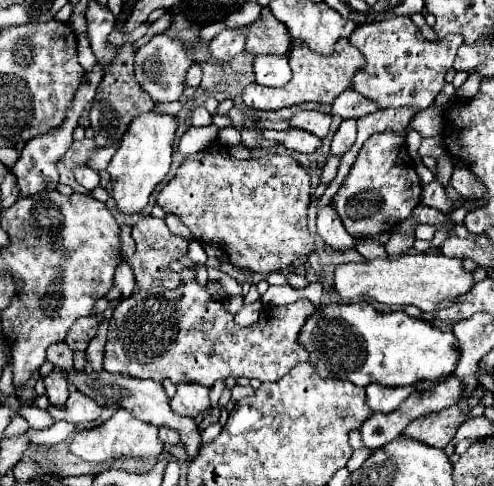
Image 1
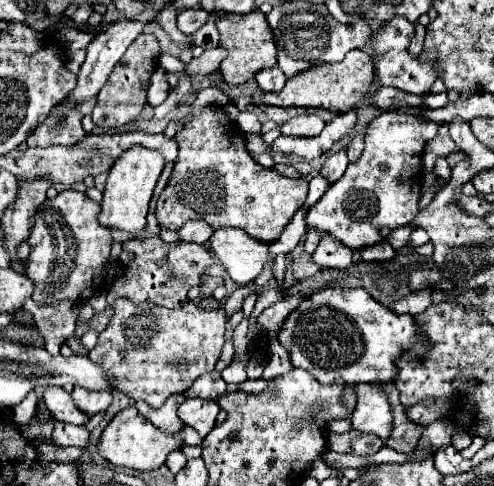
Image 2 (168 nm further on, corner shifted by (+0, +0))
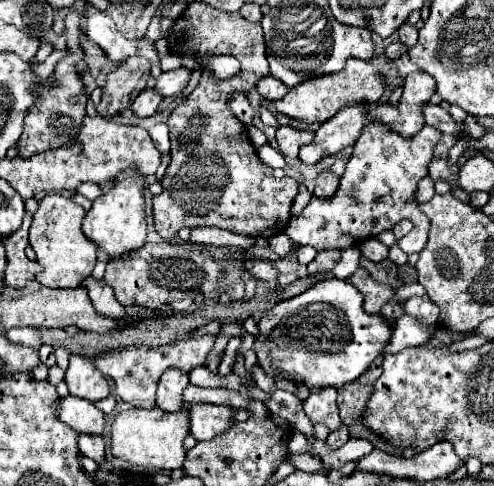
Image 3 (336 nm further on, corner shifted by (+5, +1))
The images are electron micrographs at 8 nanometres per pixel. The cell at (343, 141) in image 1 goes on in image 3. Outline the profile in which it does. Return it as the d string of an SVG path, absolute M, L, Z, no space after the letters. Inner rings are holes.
M330 168L320 170L320 172L318 172L318 178L316 178L314 196L318 196L318 198L334 196L334 192L336 192L338 184L340 184L340 176L338 176L338 174L334 174Z

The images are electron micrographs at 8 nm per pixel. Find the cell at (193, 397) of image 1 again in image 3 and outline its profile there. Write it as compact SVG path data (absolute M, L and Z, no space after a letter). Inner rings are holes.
M190 404L190 434L196 440L210 440L216 434L224 432L232 422L234 410L228 406L216 406L216 404Z

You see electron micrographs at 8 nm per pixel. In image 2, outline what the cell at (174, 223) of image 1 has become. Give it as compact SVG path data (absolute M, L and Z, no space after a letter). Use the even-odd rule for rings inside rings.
M189 221L177 233L181 235L183 241L191 241L191 243L203 245L203 243L209 241L209 237L211 237L213 231L215 229L209 223L205 223L205 221Z

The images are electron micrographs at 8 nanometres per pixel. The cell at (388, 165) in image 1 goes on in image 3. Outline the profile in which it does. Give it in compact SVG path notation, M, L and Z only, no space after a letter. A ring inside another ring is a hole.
M378 120L370 122L354 144L354 152L346 164L344 176L340 178L336 194L326 200L312 196L302 214L290 218L286 234L294 244L308 244L316 250L344 250L366 242L384 230L392 230L396 222L408 218L414 228L402 238L400 248L406 254L420 252L428 240L428 220L414 200L414 188L418 180L428 174L428 164L440 136L442 132L428 124L418 134L404 138Z

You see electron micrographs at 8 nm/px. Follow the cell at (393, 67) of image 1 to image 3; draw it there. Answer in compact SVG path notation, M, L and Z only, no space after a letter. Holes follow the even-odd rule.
M402 24L402 28L398 28L398 34L400 34L400 42L408 46L414 46L418 40L418 30L412 24Z

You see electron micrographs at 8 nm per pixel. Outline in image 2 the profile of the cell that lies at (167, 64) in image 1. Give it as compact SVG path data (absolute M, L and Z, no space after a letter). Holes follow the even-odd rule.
M159 67L153 71L153 75L151 75L151 85L149 85L149 89L147 89L147 103L151 105L151 107L157 107L157 105L161 105L165 99L167 99L167 95L169 95L169 83L167 83L167 77L165 77L165 71L161 71Z

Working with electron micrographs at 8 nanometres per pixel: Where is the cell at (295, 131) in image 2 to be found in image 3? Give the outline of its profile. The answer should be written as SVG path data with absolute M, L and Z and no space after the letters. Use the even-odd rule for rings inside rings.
M280 126L278 132L276 132L278 148L288 158L298 158L300 146L308 144L312 138L314 138L312 130L296 130L296 128L290 128L290 126Z

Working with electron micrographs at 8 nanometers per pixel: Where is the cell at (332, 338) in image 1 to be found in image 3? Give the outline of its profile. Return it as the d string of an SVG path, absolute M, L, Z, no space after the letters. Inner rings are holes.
M322 280L308 288L306 292L278 302L270 312L266 312L258 322L260 334L254 342L254 352L258 354L258 364L266 374L282 374L284 378L290 378L294 382L304 382L308 388L324 388L324 386L344 386L348 382L354 382L358 376L362 376L370 364L382 354L386 344L390 342L390 336L394 328L382 318L372 316L364 310L364 296L358 288L354 288L346 280Z

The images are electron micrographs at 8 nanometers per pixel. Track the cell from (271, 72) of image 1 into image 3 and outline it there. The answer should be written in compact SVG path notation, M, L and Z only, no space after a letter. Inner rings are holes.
M264 76L260 82L258 82L258 92L266 98L266 100L278 100L278 98L282 98L286 92L288 92L288 88L286 88L286 84L282 84L280 80L276 80L274 76Z

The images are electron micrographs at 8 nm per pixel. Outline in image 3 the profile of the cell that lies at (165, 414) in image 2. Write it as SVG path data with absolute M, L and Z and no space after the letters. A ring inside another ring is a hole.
M178 370L164 372L160 384L158 384L158 394L156 394L156 406L166 412L178 412L182 410L182 392L188 386L188 376Z

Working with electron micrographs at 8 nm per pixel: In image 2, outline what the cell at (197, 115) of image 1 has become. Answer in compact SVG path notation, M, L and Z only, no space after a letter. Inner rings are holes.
M207 87L207 89L199 91L197 99L189 107L189 113L197 113L201 107L211 105L211 103L215 103L215 105L227 105L229 103L229 97L221 89L217 89L217 87Z

